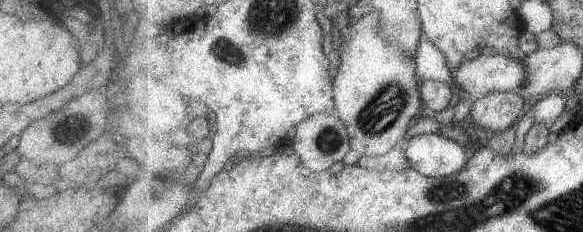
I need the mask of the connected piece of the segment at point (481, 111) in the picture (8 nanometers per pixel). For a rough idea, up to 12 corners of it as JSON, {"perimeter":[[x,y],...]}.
{"perimeter":[[517,91],[491,92],[471,106],[477,127],[509,129],[525,109]]}

